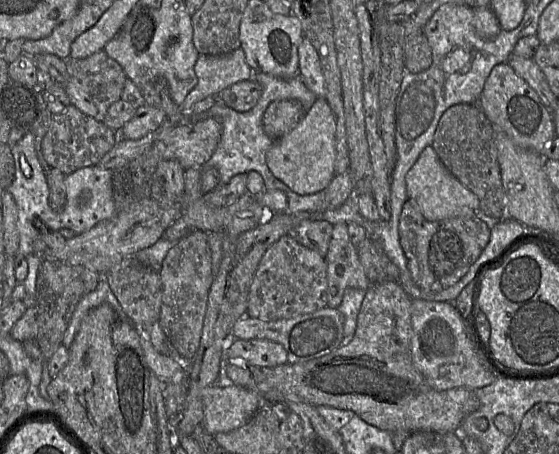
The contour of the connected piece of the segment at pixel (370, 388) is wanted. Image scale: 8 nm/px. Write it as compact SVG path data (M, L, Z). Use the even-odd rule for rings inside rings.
M384 280L371 285L365 294L353 338L347 344L322 357L299 363L288 363L263 370L263 380L257 390L265 403L302 401L317 406L329 406L350 410L366 423L381 430L394 433L404 431L457 432L463 419L479 408L474 392L466 388L437 391L431 388L424 376L416 369L411 357L412 324L410 314L411 298L394 280Z

